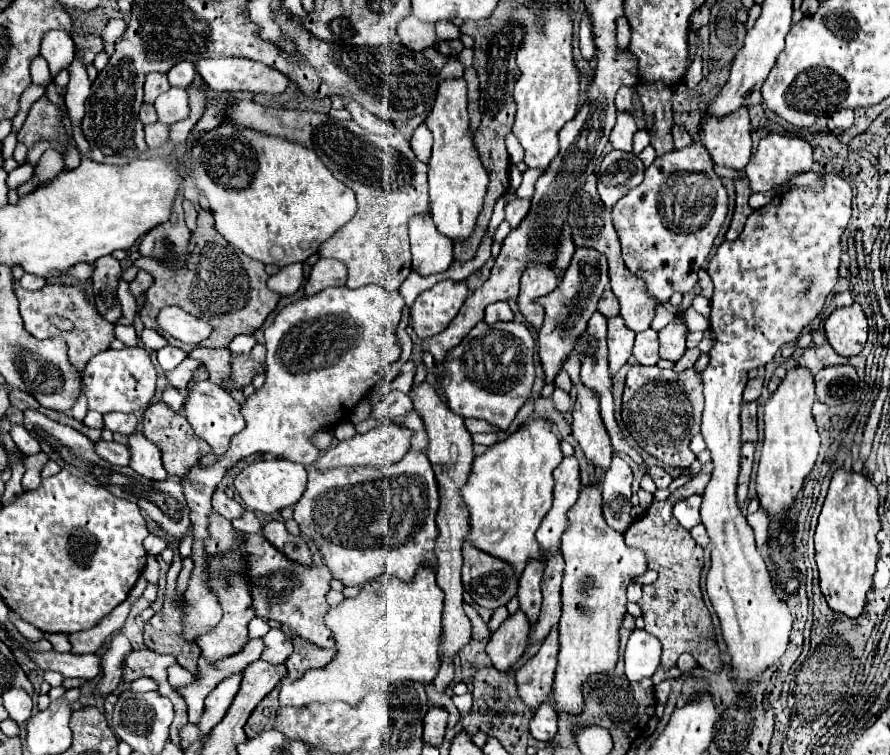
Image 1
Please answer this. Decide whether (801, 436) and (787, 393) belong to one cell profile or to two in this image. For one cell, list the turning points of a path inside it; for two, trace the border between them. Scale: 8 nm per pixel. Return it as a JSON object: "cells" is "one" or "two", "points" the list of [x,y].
{"cells":"one","points":[[785,415]]}

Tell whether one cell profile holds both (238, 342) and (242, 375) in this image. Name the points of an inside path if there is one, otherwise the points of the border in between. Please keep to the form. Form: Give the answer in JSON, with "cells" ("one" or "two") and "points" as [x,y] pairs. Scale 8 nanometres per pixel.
{"cells":"two","points":[[233,356],[248,356],[257,344]]}

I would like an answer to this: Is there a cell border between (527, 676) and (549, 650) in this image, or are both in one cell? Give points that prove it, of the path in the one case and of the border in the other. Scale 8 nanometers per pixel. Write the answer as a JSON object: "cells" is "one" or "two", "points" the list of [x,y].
{"cells":"one","points":[[543,658]]}

